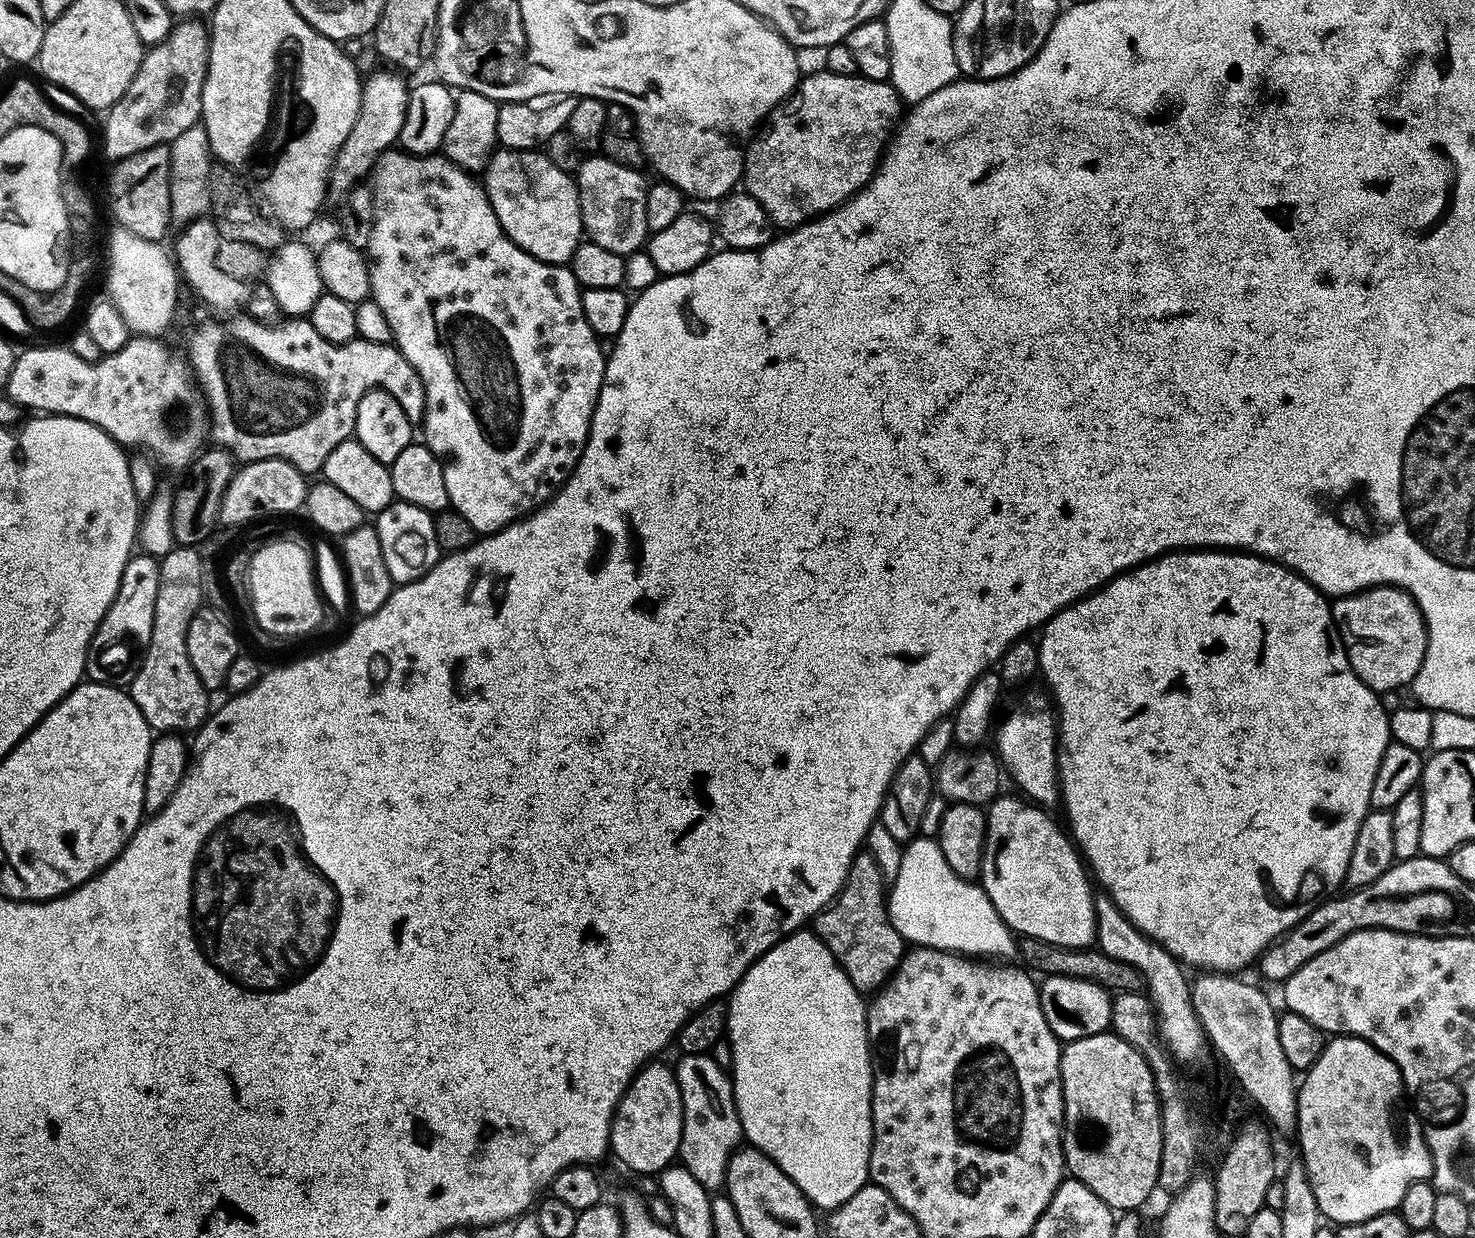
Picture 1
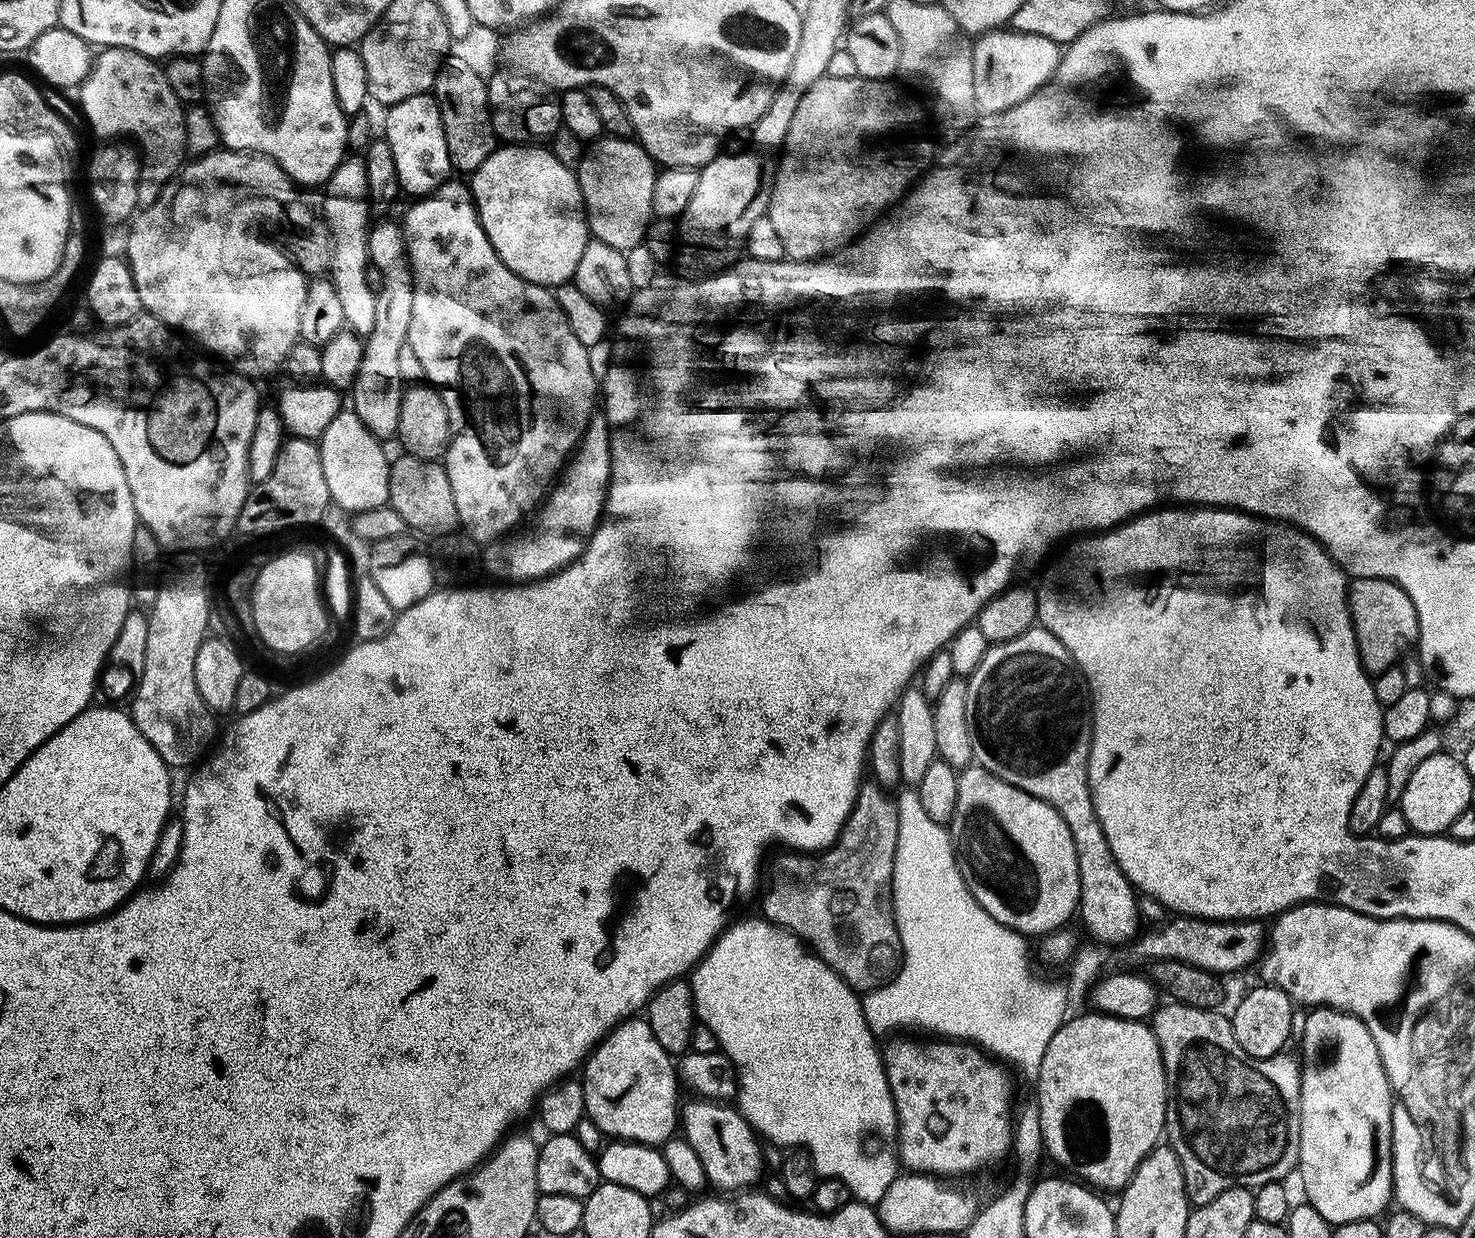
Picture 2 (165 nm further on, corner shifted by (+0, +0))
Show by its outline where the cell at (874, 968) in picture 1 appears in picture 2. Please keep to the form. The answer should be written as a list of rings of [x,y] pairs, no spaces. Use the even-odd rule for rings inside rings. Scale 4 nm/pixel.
[[[865,783],[835,844],[827,852],[819,854],[784,854],[788,856],[778,857],[772,864],[772,881],[764,896],[763,919],[794,933],[858,994],[871,994],[888,987],[900,973],[904,958],[896,916],[886,903],[892,891],[894,866],[898,863],[896,855],[900,813],[897,801],[888,796],[891,795],[879,784]]]

